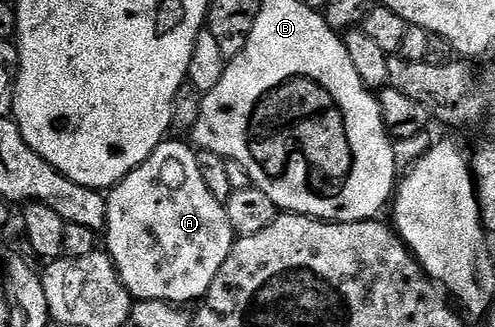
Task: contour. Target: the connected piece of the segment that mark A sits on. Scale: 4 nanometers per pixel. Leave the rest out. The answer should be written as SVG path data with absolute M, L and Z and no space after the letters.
M173 139L163 141L140 167L109 190L106 197L104 249L114 260L124 287L135 302L163 301L179 307L189 306L189 301L201 302L220 267L224 267L224 259L228 259L236 240L232 223L228 223L225 204L218 202L208 189L197 162L197 152L187 145Z

